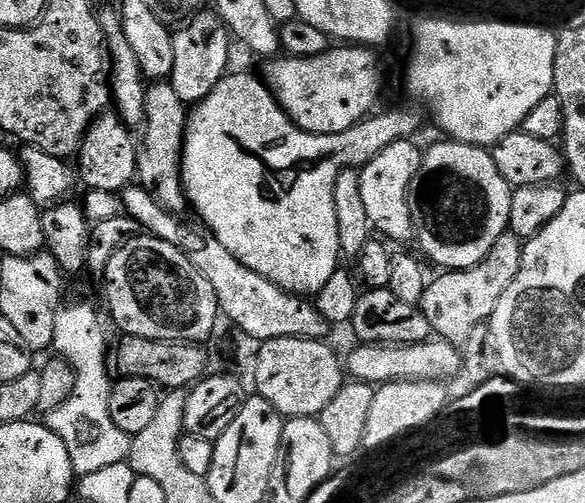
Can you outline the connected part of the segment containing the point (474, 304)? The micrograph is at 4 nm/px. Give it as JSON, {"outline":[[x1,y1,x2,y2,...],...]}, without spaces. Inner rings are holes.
{"outline":[[506,230,492,245,488,257,480,261,472,269,463,271,446,271,439,279,431,278,426,284,426,292,422,294,420,315,425,326,435,331,442,341,458,341,469,333,473,327,485,324,492,316,496,305,500,305,500,297,516,281,516,273,520,273,522,264,523,240,517,239,512,232]]}

